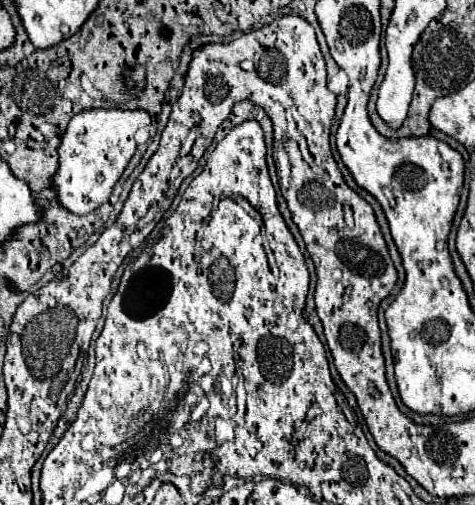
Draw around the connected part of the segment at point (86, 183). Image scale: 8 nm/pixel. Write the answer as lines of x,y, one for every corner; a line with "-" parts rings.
100,107
76,113
70,119
58,147
58,163
62,163
62,169
58,169
52,179
56,201
76,215
88,215
104,205
112,193
112,187
116,185
136,151
134,133
140,127
150,125
150,121
152,119
148,111
144,109
130,111

